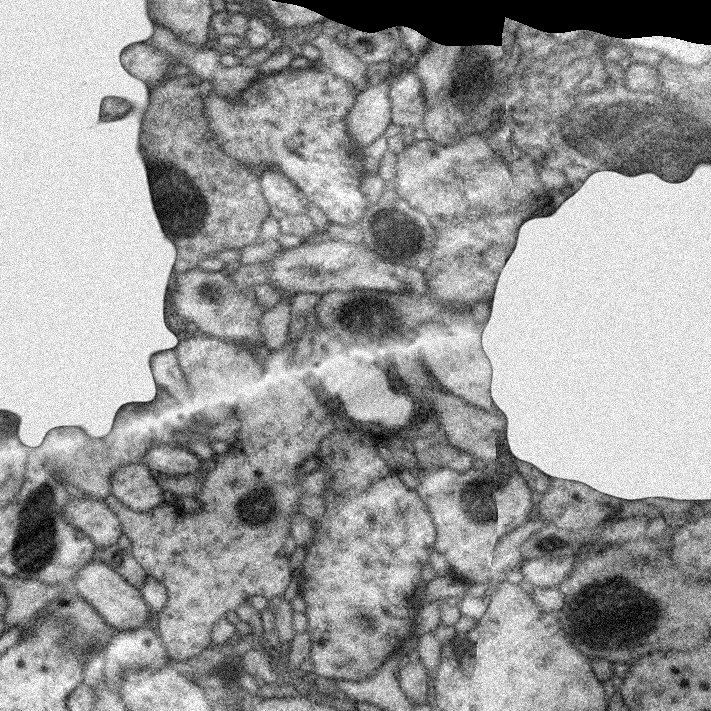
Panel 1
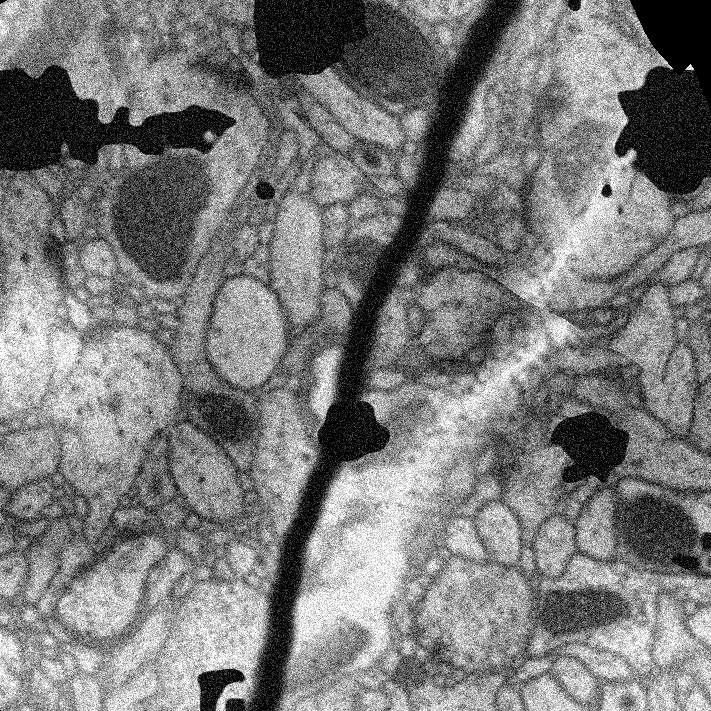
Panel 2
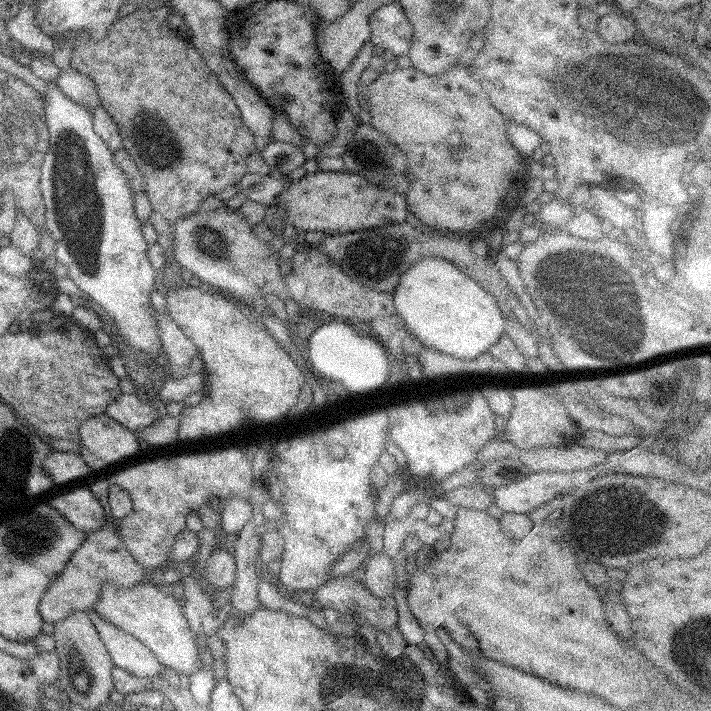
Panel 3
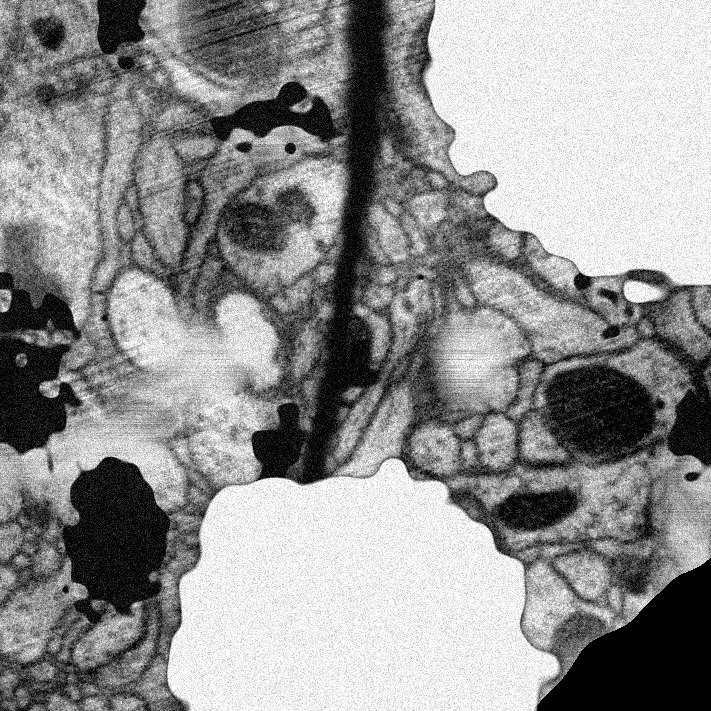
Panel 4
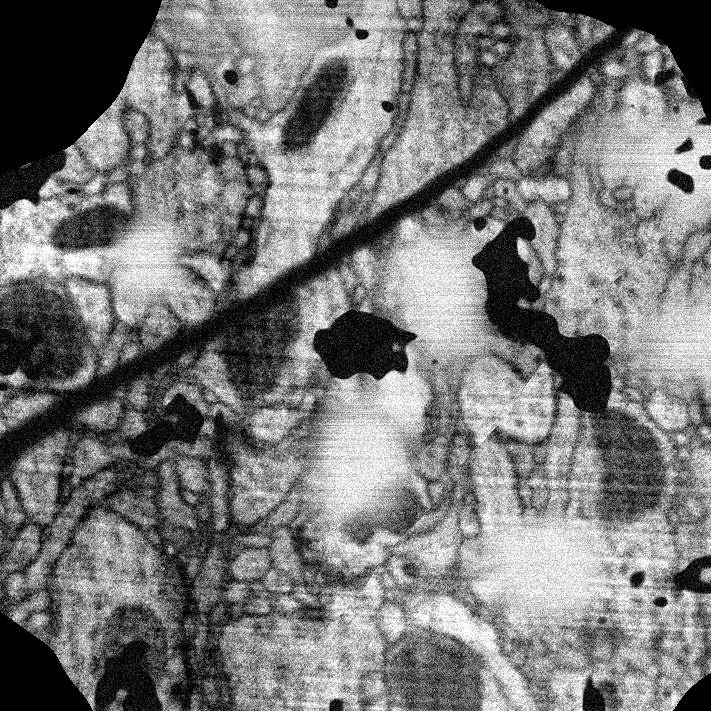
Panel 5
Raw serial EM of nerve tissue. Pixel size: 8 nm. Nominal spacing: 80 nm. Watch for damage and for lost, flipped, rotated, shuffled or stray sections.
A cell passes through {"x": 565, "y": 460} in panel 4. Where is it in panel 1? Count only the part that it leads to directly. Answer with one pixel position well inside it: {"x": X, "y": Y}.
{"x": 118, "y": 604}

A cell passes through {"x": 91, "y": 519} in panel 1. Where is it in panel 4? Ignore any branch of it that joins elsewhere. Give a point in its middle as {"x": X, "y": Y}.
{"x": 497, "y": 440}

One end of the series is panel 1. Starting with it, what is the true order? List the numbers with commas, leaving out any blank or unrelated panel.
1, 3, 2, 5, 4

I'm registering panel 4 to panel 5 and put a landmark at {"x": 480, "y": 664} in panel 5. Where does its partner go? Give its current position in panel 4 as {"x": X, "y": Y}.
{"x": 186, "y": 58}

